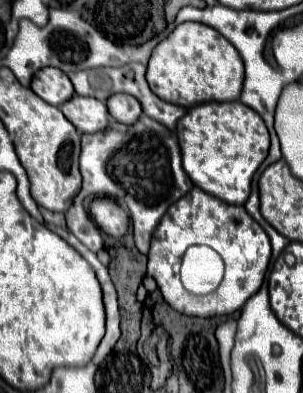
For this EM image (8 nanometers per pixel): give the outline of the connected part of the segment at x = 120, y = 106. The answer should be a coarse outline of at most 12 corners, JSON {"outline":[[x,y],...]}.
{"outline":[[113,94],[109,114],[121,124],[133,124],[143,114],[131,94]]}

